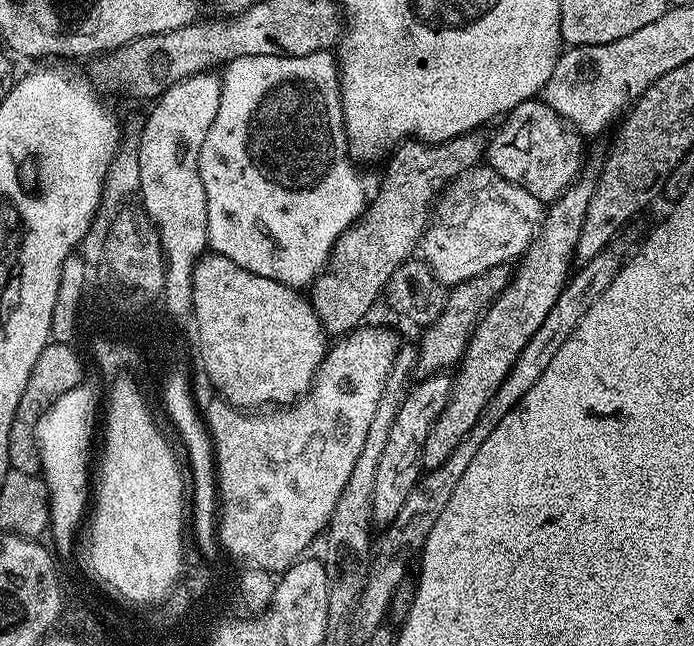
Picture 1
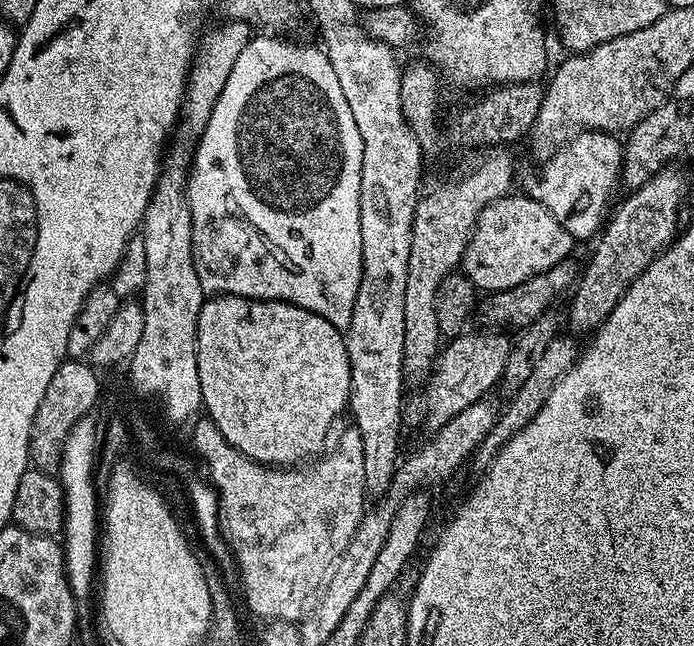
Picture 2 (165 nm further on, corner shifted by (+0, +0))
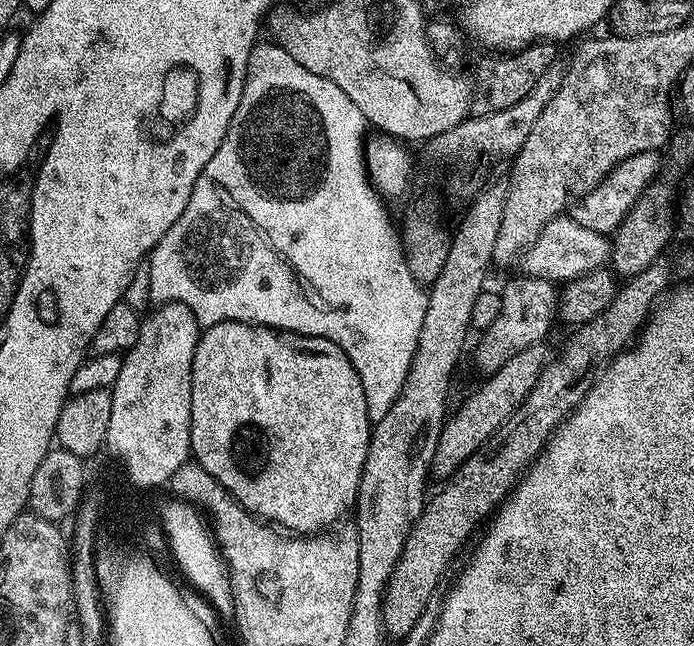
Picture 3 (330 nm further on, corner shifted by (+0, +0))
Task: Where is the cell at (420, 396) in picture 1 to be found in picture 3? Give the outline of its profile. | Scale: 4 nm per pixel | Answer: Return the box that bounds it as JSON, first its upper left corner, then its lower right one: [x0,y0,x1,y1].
[476,274,558,374]

